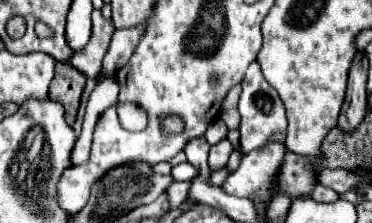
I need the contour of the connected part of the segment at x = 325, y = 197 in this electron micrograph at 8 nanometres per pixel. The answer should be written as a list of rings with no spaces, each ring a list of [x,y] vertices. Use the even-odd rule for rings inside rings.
[[[317,185],[315,191],[311,193],[311,199],[323,201],[323,203],[331,203],[331,201],[337,201],[337,199],[339,199],[339,193],[335,193],[333,189],[329,189],[329,187],[325,187],[325,185]]]

